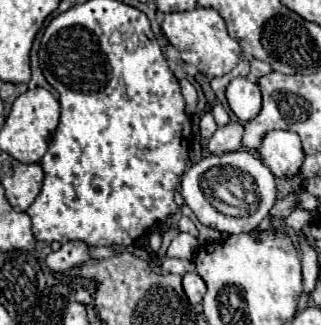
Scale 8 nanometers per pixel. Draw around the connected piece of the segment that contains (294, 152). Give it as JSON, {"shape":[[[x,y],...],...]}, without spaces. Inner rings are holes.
{"shape":[[[279,129],[267,131],[267,135],[263,135],[261,145],[257,147],[257,155],[275,177],[295,175],[305,157],[299,137],[291,131]]]}

